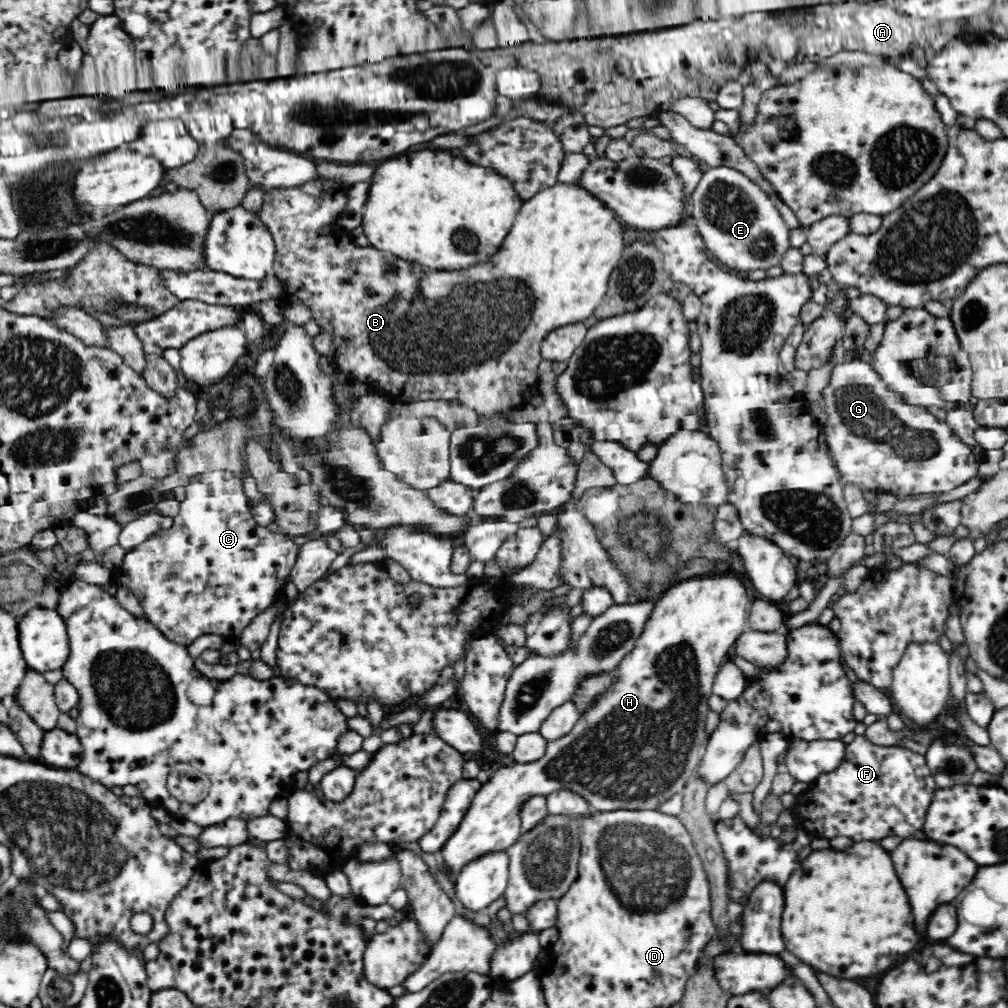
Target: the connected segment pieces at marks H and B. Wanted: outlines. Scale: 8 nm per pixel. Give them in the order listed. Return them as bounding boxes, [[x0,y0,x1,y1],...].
[[439,567,751,875],[256,176,628,415]]

